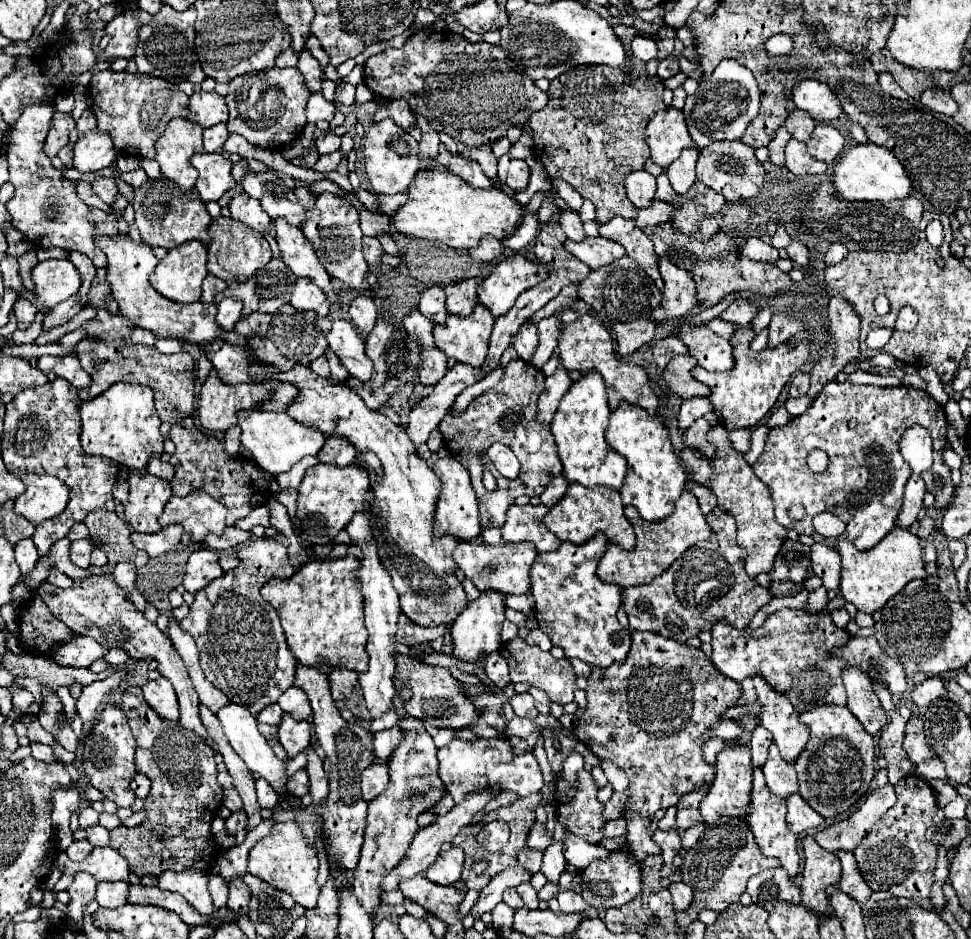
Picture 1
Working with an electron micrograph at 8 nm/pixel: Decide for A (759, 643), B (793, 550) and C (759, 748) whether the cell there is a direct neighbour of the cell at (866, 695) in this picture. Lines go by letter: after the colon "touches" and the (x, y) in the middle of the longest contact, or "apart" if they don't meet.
A: touches (843, 684)
B: apart
C: apart

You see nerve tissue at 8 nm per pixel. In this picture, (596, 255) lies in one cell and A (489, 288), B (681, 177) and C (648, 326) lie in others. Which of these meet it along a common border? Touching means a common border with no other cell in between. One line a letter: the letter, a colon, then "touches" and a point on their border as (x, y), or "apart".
A: apart
B: apart
C: touches (609, 262)

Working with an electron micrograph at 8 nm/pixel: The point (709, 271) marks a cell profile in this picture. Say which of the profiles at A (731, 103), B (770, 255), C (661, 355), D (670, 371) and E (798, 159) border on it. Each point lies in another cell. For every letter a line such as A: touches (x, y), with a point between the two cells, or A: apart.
A: apart
B: touches (753, 260)
C: apart
D: apart
E: apart

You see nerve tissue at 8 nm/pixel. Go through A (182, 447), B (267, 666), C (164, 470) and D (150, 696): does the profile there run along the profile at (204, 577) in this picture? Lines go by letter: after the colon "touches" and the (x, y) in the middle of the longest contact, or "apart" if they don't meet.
A: apart
B: touches (210, 581)
C: apart
D: apart

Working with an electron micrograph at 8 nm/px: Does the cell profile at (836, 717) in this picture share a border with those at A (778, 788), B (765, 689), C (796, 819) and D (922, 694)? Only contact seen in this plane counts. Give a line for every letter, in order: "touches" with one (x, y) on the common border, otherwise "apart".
A: touches (796, 776)
B: touches (808, 737)
C: touches (812, 807)
D: apart

